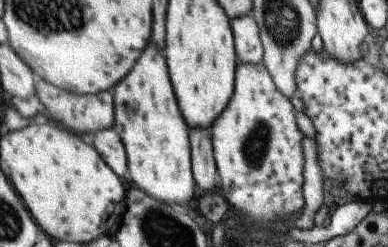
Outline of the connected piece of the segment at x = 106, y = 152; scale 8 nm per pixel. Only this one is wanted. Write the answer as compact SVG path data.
M111 128L110 130L101 130L95 133L94 146L97 151L119 171L119 175L125 175L128 170L128 153L126 144L123 143L121 136Z

